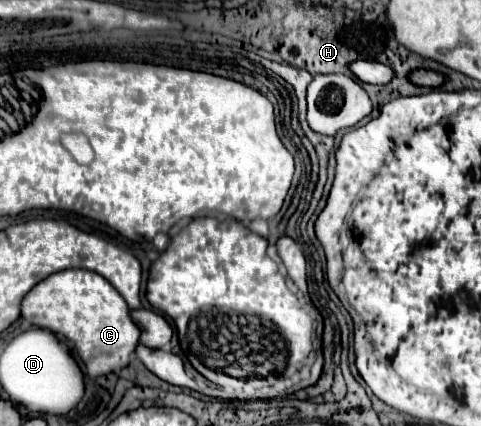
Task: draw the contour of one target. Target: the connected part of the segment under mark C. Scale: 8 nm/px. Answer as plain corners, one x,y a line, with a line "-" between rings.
66,269
46,277
22,301
22,317
32,325
60,333
68,339
86,365
90,377
116,373
130,365
130,355
140,343
140,331
130,319
122,295
98,273

